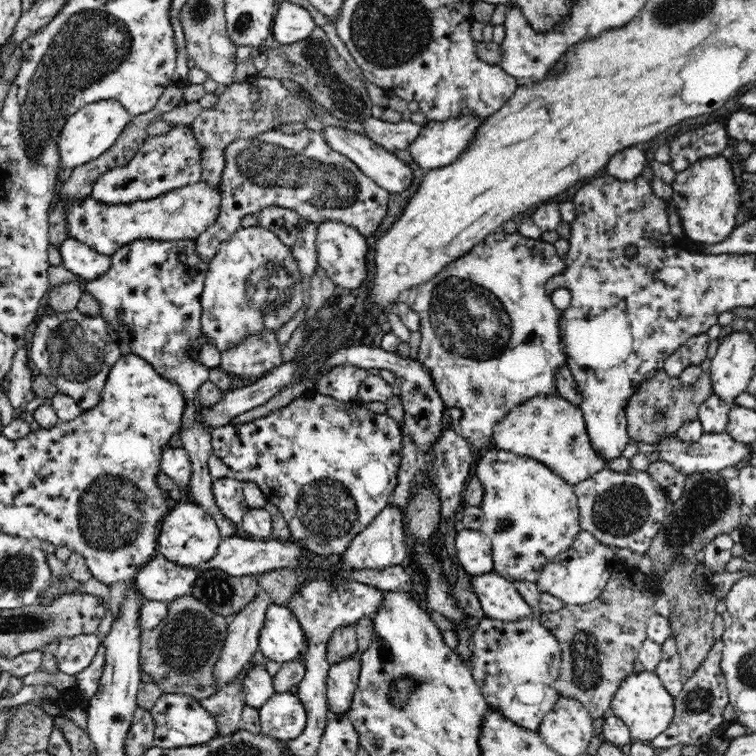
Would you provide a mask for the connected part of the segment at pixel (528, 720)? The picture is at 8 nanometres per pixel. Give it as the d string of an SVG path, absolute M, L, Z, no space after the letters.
M483 617L478 628L472 630L472 656L468 667L474 681L481 688L489 707L502 713L512 723L528 731L539 732L539 726L547 712L561 697L554 687L558 680L561 665L561 648L558 639L543 625L538 618L526 618L516 622L500 621Z

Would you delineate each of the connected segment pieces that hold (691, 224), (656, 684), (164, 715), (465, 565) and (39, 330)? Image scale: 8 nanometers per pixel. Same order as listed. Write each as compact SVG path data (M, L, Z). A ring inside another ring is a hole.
M722 154L700 159L686 170L677 172L671 185L671 202L679 212L685 236L694 242L704 245L722 242L737 227L735 216L742 209L737 174L732 170L731 160Z
M655 672L632 673L622 680L611 702L612 714L622 719L631 732L633 742L645 743L662 734L674 716L674 697L668 693Z
M162 693L151 710L154 719L154 746L172 749L197 746L213 740L217 734L217 722L200 699L186 693Z
M464 528L456 534L456 554L464 572L470 576L494 571L491 539L481 531Z
M78 309L70 312L45 312L36 324L30 358L60 393L71 396L86 411L100 402L110 369L122 356L118 333L107 320L86 316Z

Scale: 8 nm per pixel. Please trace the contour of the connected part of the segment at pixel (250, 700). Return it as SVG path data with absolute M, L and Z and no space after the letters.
M264 662L253 665L242 682L245 705L259 708L275 693L273 677L266 671Z

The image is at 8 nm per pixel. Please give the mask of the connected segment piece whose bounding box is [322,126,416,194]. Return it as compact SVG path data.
M336 126L326 127L322 134L326 139L326 143L328 143L328 147L332 147L336 152L356 163L360 171L388 192L398 194L398 192L406 192L406 190L410 190L414 186L416 176L414 176L414 170L410 168L410 165L396 157L393 152L370 140L370 137L356 134L356 132L344 128L336 128Z

